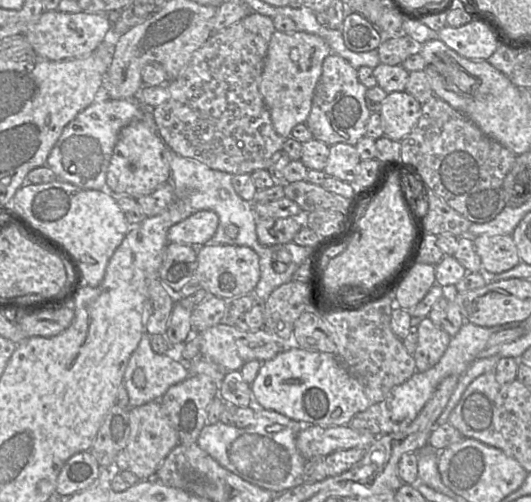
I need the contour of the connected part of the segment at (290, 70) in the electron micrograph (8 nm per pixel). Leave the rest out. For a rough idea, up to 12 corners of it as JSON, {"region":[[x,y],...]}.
{"region":[[275,30],[259,84],[276,133],[306,123],[322,63],[318,35]]}

